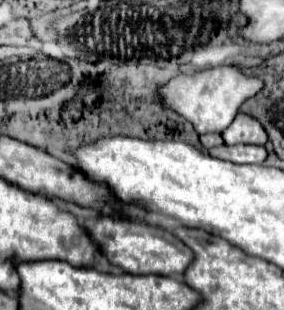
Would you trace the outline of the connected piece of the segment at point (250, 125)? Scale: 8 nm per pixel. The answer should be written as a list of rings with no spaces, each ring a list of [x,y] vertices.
[[[239,112],[233,120],[233,124],[223,130],[223,140],[225,144],[259,144],[265,146],[267,142],[267,132],[263,130],[261,122],[249,114]]]

